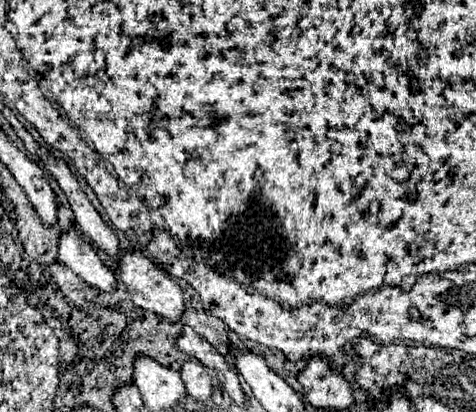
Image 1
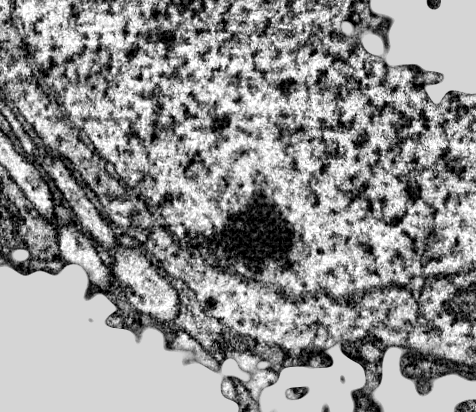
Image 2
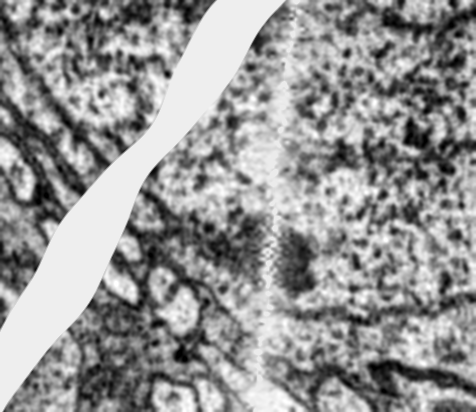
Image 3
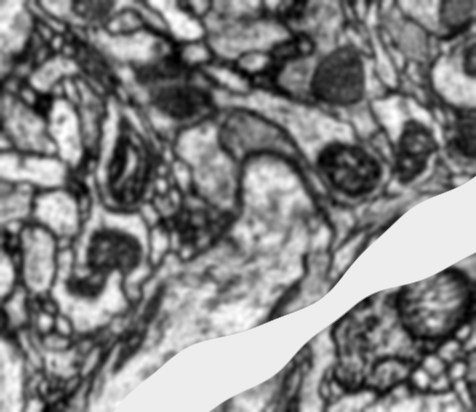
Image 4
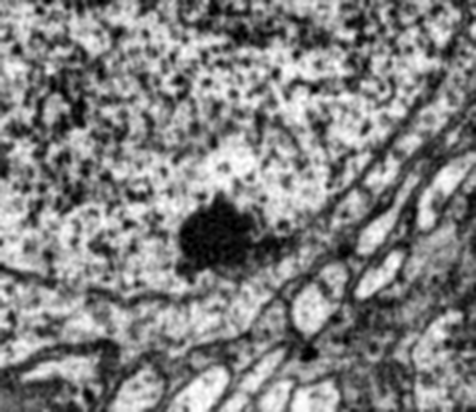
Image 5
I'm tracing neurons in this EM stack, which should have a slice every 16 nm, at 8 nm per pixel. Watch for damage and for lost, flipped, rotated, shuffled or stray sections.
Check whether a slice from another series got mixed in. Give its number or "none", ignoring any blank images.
4

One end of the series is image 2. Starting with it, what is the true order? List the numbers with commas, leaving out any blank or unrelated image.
2, 1, 3, 5

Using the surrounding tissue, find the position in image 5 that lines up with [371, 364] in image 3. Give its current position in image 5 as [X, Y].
[120, 345]

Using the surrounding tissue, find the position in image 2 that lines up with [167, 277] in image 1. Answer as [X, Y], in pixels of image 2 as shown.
[163, 276]

